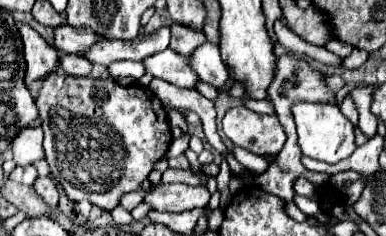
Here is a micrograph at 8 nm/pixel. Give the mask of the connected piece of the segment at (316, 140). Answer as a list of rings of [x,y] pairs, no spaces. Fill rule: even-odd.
[[[297,103],[293,105],[293,117],[297,125],[299,135],[299,147],[303,155],[325,161],[325,163],[339,163],[341,159],[347,159],[355,149],[355,135],[353,135],[353,123],[339,111],[339,105],[335,103]]]

